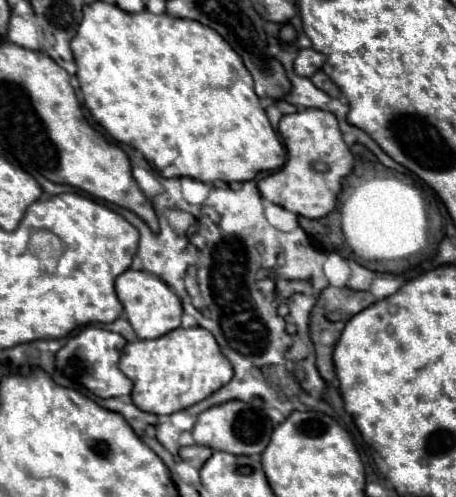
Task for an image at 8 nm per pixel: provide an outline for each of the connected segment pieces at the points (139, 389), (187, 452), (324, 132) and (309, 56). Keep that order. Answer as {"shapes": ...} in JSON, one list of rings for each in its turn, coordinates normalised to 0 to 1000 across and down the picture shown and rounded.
{"shapes":[[[[390,658],[333,686],[281,690],[263,718],[263,746],[294,771],[294,815],[338,835],[373,835],[421,819],[496,775],[513,755],[513,742],[504,726],[487,718],[469,674],[443,658]]],[[[421,895],[421,899],[399,899],[395,903],[395,924],[404,924],[408,932],[417,932],[421,940],[439,944],[465,915],[461,899],[443,899],[443,895]]],[[[667,219],[623,231],[610,264],[632,300],[632,324],[614,344],[566,364],[575,396],[675,441],[715,437],[737,416],[737,392],[750,380],[750,360],[776,340],[776,316],[750,280],[741,239],[732,227],[715,227],[706,219]]],[[[662,99],[645,123],[645,143],[662,155],[684,155],[711,131],[715,115],[689,99]]]]}

